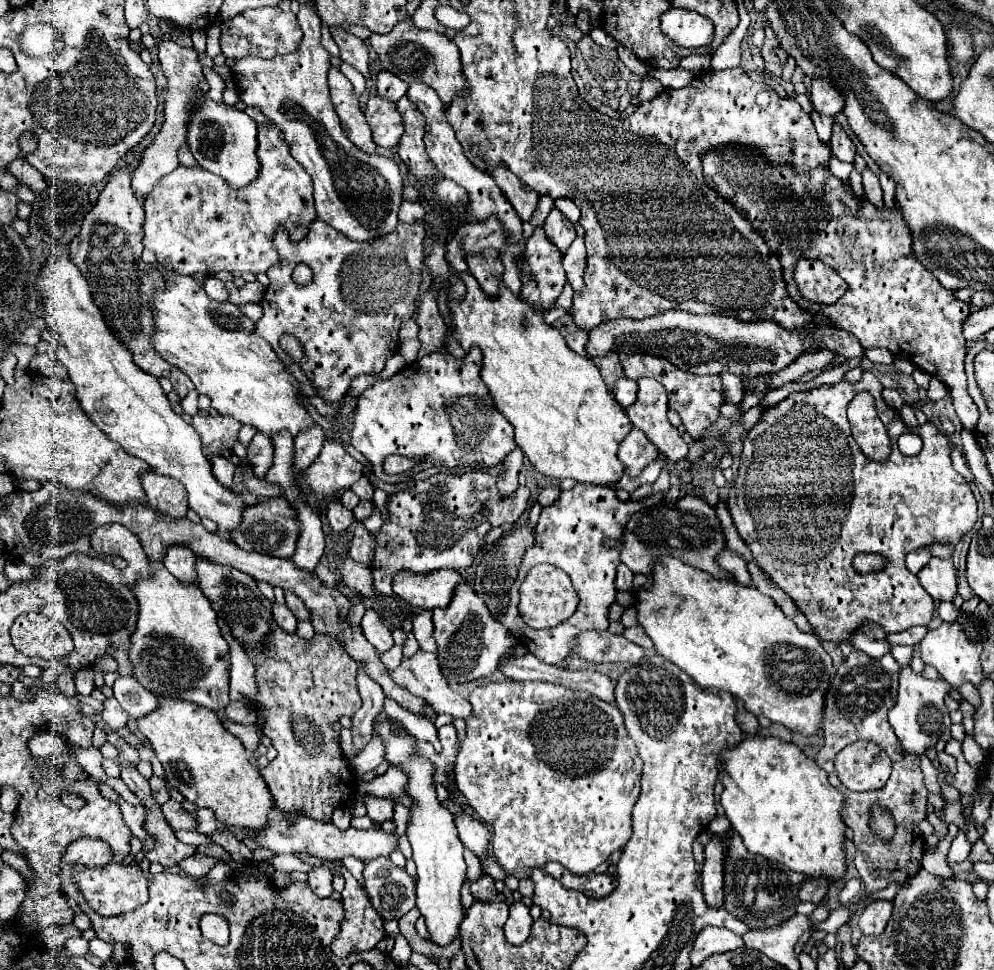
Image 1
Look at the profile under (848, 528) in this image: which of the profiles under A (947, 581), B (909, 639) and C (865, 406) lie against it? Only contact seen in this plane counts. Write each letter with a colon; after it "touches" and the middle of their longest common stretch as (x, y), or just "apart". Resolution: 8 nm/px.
A: touches (925, 590)
B: touches (907, 629)
C: touches (880, 421)

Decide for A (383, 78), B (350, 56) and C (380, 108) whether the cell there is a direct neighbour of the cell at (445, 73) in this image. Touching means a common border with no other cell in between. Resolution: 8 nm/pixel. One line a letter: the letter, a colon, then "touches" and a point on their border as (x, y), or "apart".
A: touches (397, 76)
B: touches (368, 46)
C: apart

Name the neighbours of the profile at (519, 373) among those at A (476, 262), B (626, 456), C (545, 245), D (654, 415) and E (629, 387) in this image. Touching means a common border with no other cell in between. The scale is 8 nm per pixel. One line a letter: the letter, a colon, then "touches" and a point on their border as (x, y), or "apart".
A: touches (482, 289)
B: touches (618, 448)
C: touches (525, 303)
D: touches (629, 417)
E: touches (617, 401)

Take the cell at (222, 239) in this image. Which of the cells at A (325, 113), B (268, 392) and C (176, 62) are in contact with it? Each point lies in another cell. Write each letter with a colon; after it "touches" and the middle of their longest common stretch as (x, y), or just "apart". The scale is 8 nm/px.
A: touches (290, 153)
B: touches (166, 266)
C: touches (159, 179)

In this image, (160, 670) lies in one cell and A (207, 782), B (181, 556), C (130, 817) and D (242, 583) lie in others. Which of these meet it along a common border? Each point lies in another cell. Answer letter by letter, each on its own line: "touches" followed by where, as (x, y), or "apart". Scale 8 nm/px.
A: touches (191, 702)
B: touches (174, 575)
C: apart
D: touches (207, 598)

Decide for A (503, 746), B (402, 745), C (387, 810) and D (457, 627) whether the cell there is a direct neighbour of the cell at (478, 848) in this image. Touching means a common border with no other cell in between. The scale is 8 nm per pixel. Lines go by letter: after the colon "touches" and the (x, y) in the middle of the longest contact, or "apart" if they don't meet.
A: touches (479, 817)
B: touches (457, 832)
C: apart
D: apart

